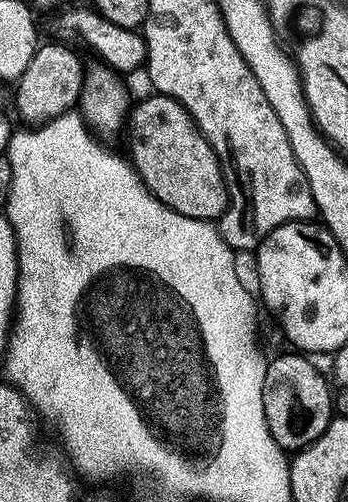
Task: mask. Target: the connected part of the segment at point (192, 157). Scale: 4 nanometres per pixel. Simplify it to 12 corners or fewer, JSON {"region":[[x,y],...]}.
{"region":[[176,99],[128,114],[129,160],[160,203],[217,222],[230,186]]}

